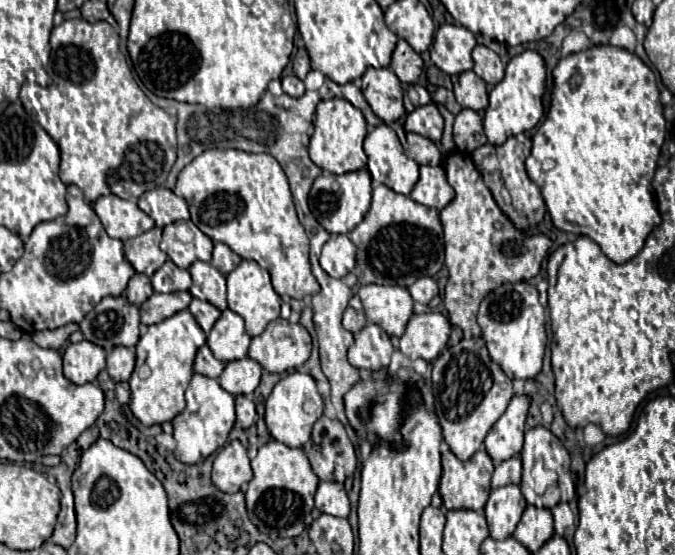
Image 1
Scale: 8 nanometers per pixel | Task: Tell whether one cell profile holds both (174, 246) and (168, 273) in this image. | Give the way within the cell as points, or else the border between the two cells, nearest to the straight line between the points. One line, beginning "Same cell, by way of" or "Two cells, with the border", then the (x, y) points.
Two cells, with the border (168, 259), (171, 259), (177, 266), (179, 266), (179, 268), (188, 269)

